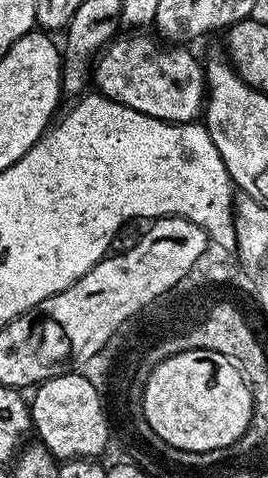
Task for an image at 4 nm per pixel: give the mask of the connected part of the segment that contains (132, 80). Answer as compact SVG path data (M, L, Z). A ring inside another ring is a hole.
M129 32L127 36L118 36L104 47L103 53L96 59L95 69L91 78L96 89L112 102L123 104L135 112L143 112L152 118L164 122L197 122L202 117L203 107L207 101L207 87L205 85L205 71L202 63L191 51L185 50L184 45L169 44L166 50L157 47L156 37L148 38L145 32Z

